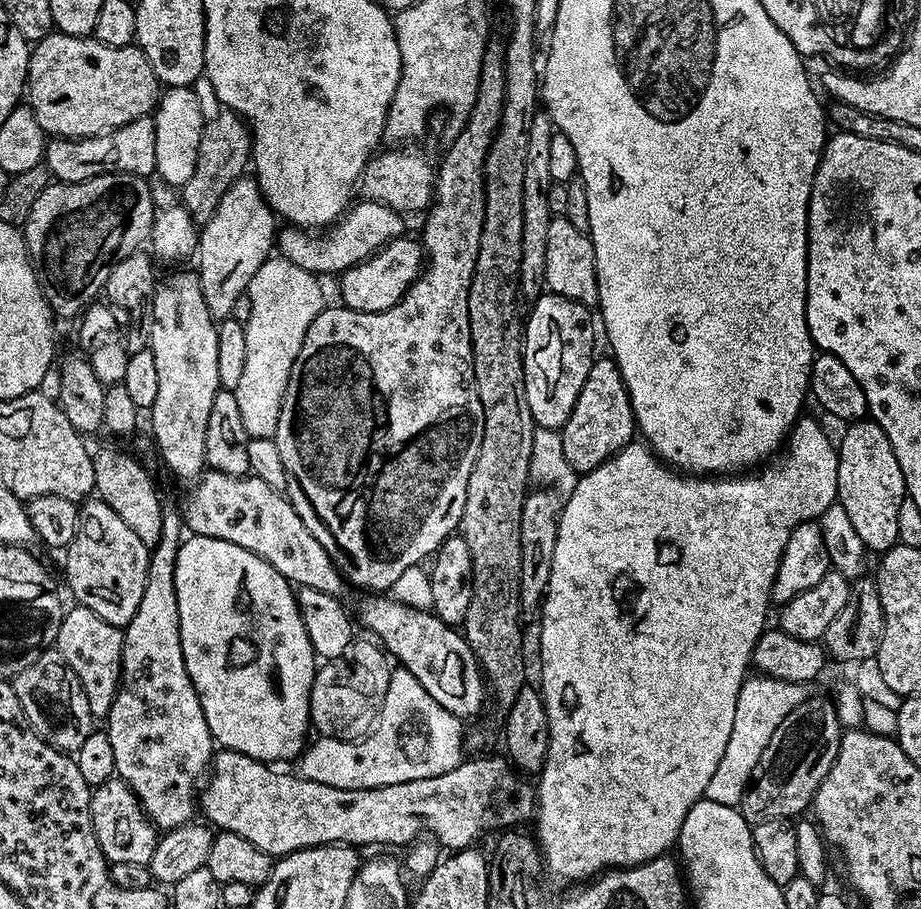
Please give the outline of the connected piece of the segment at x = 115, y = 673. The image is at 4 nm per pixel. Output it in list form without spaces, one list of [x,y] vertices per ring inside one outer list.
[[[72,606],[71,609],[69,607],[65,611],[62,622],[58,626],[54,651],[64,659],[66,666],[70,666],[70,670],[74,670],[74,674],[86,694],[86,702],[90,702],[90,714],[93,721],[103,721],[108,717],[112,709],[112,703],[120,685],[120,663],[122,662],[123,645],[124,628],[119,624],[111,624],[102,618],[98,618],[98,614],[94,614],[94,610],[90,610],[89,608]]]

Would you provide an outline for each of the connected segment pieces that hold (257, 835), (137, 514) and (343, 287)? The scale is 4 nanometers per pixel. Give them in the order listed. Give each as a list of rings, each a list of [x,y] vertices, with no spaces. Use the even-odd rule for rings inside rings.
[[[220,750],[212,757],[210,775],[207,777],[207,780],[209,779],[208,785],[206,785],[206,780],[198,796],[198,808],[202,816],[204,812],[205,817],[203,816],[203,819],[207,821],[209,825],[215,826],[221,832],[233,832],[234,834],[238,834],[242,838],[246,838],[246,842],[254,842],[254,846],[258,846],[258,850],[262,850],[267,856],[273,858],[289,856],[292,852],[306,850],[314,846],[322,846],[323,844],[347,844],[349,846],[361,846],[360,844],[404,844],[403,846],[408,846],[413,842],[419,841],[425,834],[431,837],[431,839],[444,850],[471,848],[477,843],[476,839],[478,839],[479,836],[484,836],[487,832],[494,831],[495,828],[500,828],[499,830],[512,830],[517,826],[523,825],[520,824],[523,820],[531,821],[536,810],[536,794],[533,785],[531,783],[527,784],[527,782],[524,781],[527,779],[525,779],[521,773],[517,772],[503,755],[500,755],[501,757],[484,755],[485,754],[476,754],[471,758],[465,758],[460,761],[460,765],[454,770],[446,770],[446,774],[438,774],[434,778],[414,778],[414,782],[398,782],[394,786],[346,790],[338,786],[322,786],[322,782],[305,780],[304,777],[299,774],[293,774],[293,776],[291,776],[288,772],[275,772],[275,770],[272,769],[275,767],[269,766],[265,761],[255,760],[241,752]]]
[[[120,448],[95,449],[92,452],[92,461],[94,462],[94,482],[96,483],[95,495],[104,500],[106,506],[110,506],[110,510],[114,510],[114,514],[118,514],[118,518],[122,518],[122,522],[126,522],[126,526],[130,526],[130,530],[134,530],[134,534],[148,549],[155,548],[156,543],[162,538],[162,518],[166,508],[165,505],[160,505],[160,496],[156,493],[156,484],[152,481],[151,474],[130,453],[123,452]]]
[[[405,234],[391,240],[373,256],[367,256],[360,264],[354,264],[342,273],[339,280],[343,307],[354,312],[381,312],[398,303],[426,263],[423,243],[419,239],[411,240],[410,236]]]

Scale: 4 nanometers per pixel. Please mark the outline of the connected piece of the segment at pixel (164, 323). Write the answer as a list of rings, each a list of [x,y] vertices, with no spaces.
[[[172,272],[169,276],[162,275],[156,284],[156,292],[153,294],[153,308],[150,315],[150,325],[152,324],[152,344],[150,351],[154,354],[154,366],[158,369],[158,398],[154,398],[150,409],[152,415],[152,436],[156,439],[156,448],[160,451],[160,456],[164,459],[164,464],[180,480],[192,482],[205,471],[206,465],[206,422],[210,418],[210,406],[214,406],[216,393],[221,391],[220,379],[218,378],[218,327],[217,321],[213,320],[210,310],[206,306],[206,298],[202,298],[202,286],[200,285],[199,275],[192,272]]]

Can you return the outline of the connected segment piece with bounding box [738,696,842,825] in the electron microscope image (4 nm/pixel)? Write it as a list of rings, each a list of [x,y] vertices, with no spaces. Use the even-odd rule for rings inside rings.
[[[806,698],[797,708],[790,710],[790,714],[782,718],[778,730],[774,730],[774,738],[770,738],[766,750],[762,750],[762,758],[758,758],[758,766],[738,805],[745,822],[754,825],[764,820],[787,820],[807,813],[804,811],[807,808],[809,811],[815,801],[822,778],[830,774],[830,766],[834,766],[834,758],[838,758],[841,735],[840,719],[831,699]]]

